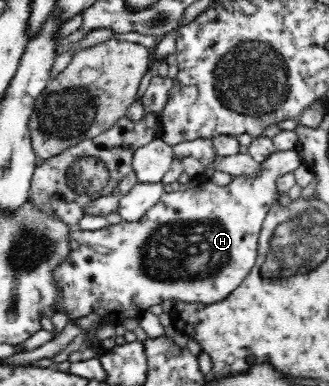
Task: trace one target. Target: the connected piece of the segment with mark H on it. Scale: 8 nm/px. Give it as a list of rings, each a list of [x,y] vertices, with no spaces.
[[[277,150],[261,163],[255,176],[233,176],[224,186],[207,181],[194,187],[188,182],[181,189],[162,194],[160,201],[140,219],[122,220],[96,231],[72,229],[70,255],[51,272],[58,294],[56,312],[68,314],[69,322],[87,333],[82,349],[92,347],[91,340],[104,325],[121,325],[126,319],[138,318],[148,307],[168,299],[209,304],[231,294],[254,267],[263,221],[280,195],[276,189],[277,179],[298,169],[300,164],[298,150]]]

